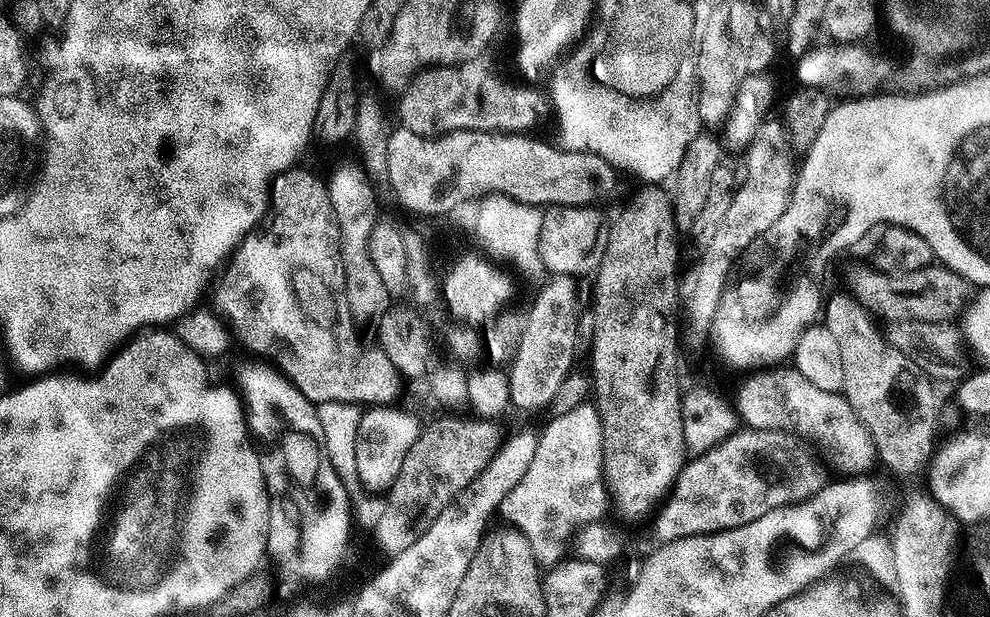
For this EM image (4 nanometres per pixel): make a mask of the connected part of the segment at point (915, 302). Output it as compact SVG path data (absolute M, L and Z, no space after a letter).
M933 262L925 268L897 271L879 272L876 268L856 264L848 272L847 287L865 308L876 314L881 312L884 318L952 320L961 315L970 296L970 284L957 272L952 272L939 262Z

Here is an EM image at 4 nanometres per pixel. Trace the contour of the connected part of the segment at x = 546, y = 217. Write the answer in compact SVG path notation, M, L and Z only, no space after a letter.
M553 204L543 209L540 217L540 254L545 269L552 274L565 274L568 276L581 277L582 272L595 273L602 262L602 254L606 254L608 245L609 221L604 221L604 216L596 206L587 204Z

